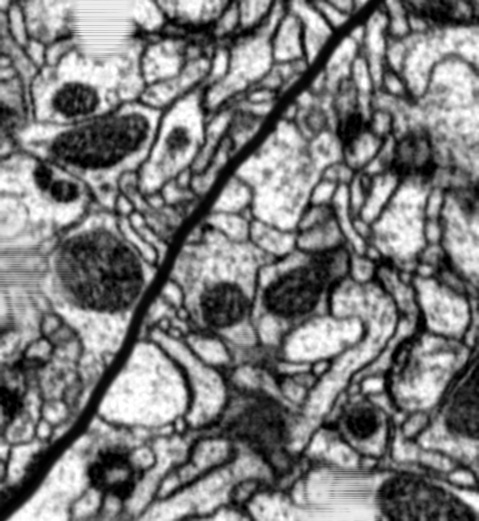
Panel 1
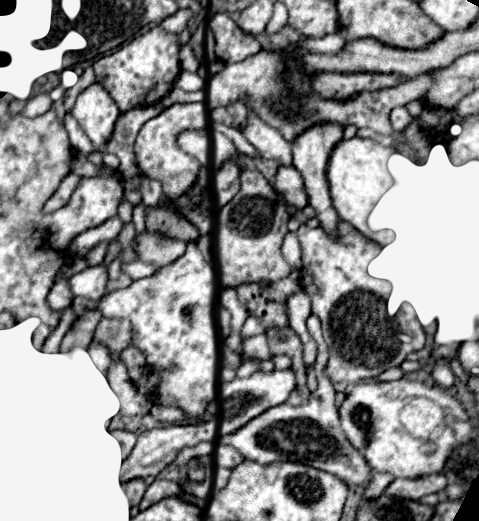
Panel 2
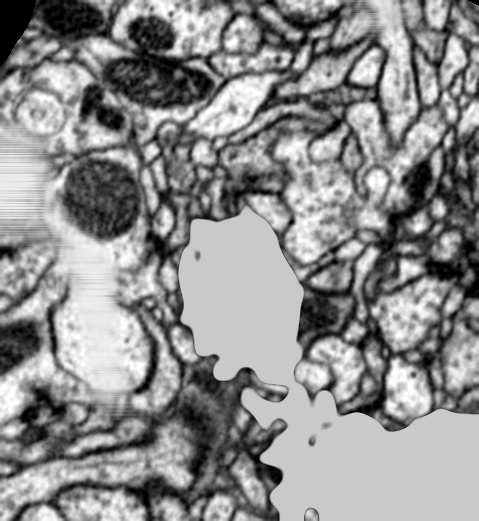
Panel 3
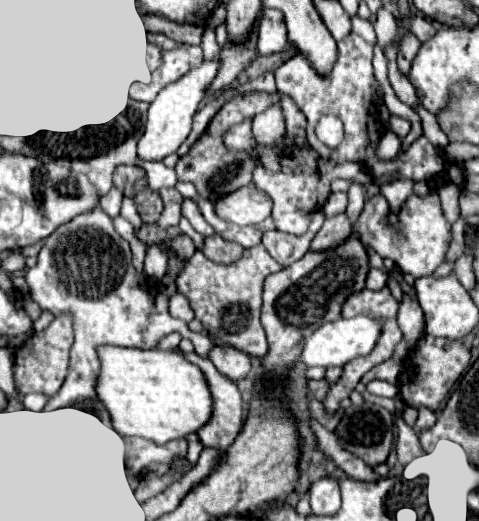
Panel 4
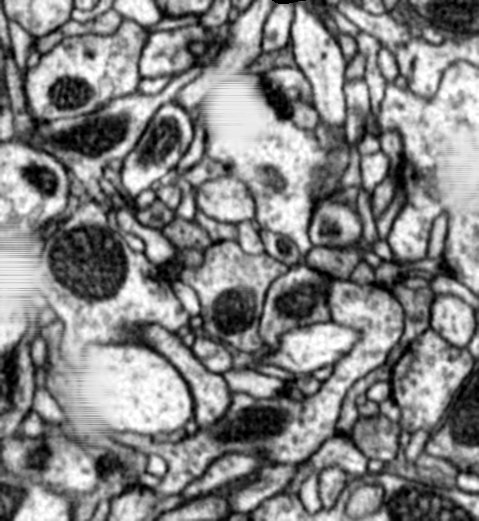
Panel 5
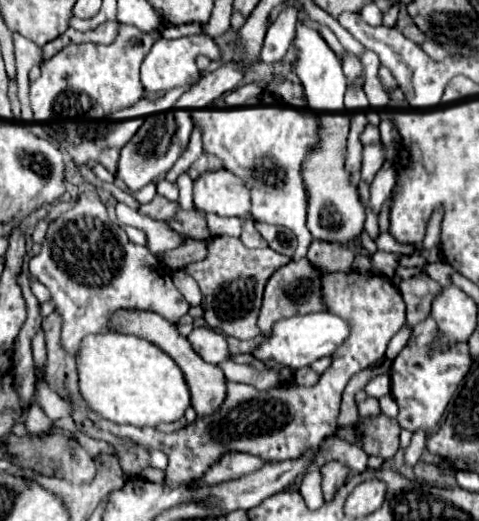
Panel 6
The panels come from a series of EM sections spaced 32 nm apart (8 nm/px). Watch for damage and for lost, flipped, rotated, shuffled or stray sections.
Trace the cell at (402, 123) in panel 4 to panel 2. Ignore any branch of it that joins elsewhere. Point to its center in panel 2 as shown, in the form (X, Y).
(60, 296)

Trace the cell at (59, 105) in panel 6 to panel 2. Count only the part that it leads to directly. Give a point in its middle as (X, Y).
(283, 499)

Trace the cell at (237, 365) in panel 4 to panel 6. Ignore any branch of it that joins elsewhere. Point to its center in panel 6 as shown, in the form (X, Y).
(211, 345)

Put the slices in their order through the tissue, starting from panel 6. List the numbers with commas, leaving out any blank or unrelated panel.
6, 5, 2, 1, 3, 4

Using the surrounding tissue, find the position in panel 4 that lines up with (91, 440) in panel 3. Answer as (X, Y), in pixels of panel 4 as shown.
(181, 486)

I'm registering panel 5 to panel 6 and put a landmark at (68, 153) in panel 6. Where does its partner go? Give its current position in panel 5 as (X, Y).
(68, 165)

